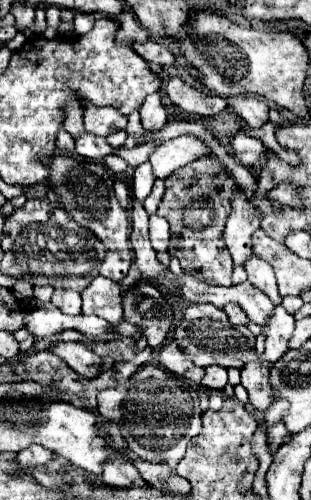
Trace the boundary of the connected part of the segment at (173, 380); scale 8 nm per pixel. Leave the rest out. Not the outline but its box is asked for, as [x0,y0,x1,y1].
[98,366,202,472]

